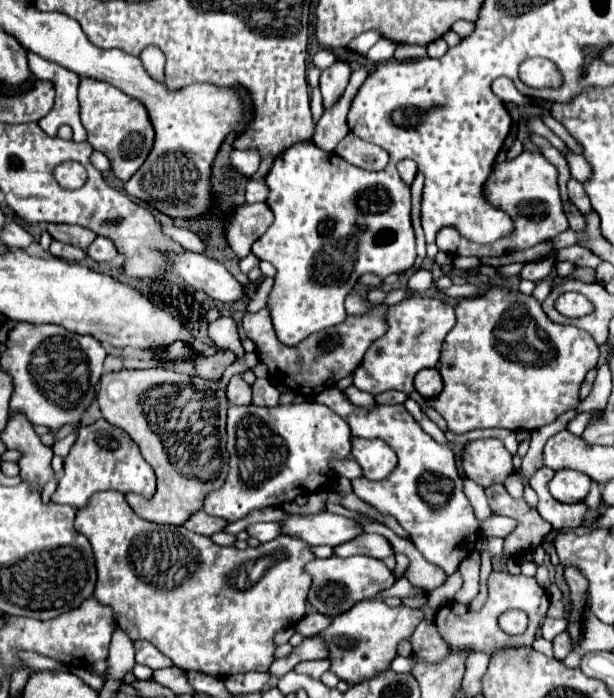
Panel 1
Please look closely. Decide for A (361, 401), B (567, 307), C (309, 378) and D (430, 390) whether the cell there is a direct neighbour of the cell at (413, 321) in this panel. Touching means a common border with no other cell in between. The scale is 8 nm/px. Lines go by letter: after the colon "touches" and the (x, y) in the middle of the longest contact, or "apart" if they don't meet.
A: touches (364, 390)
B: apart
C: touches (376, 339)
D: touches (419, 372)

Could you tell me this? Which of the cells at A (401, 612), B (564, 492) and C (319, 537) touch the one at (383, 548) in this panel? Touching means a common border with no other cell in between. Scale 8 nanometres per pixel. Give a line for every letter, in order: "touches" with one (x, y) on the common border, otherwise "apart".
A: apart
B: apart
C: touches (348, 540)

